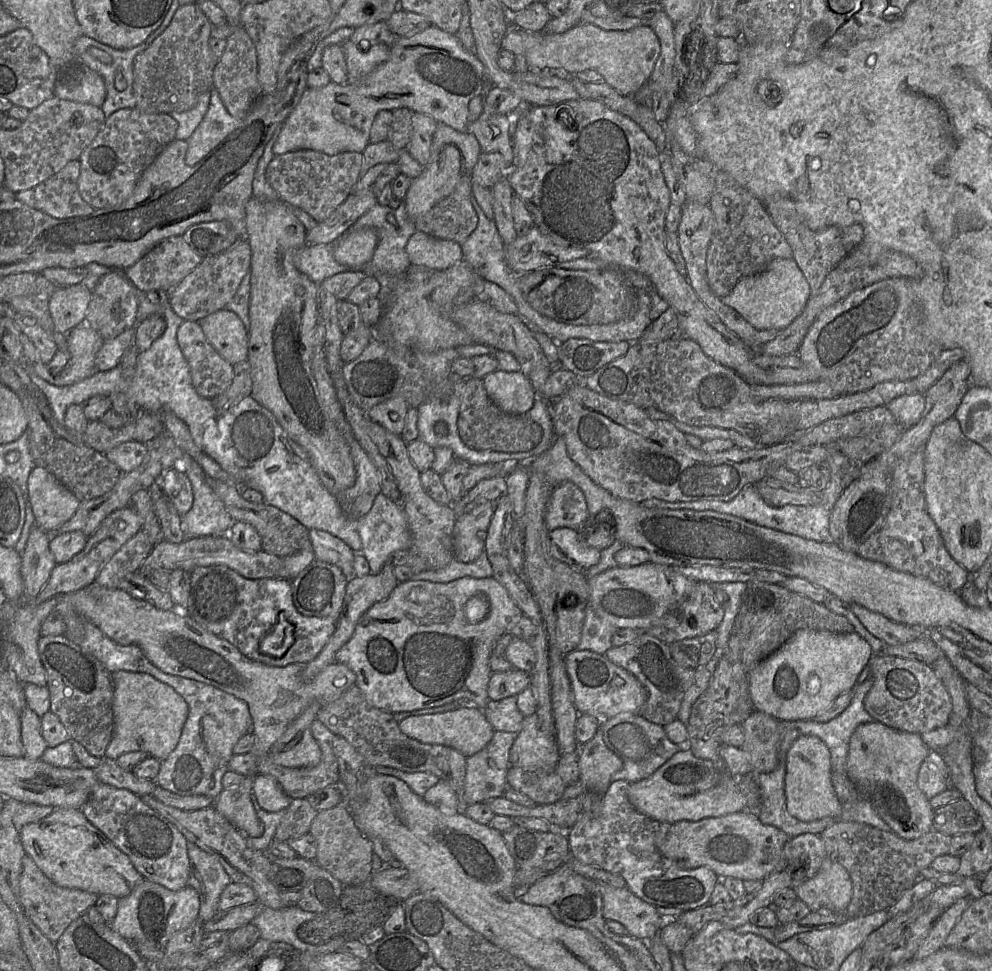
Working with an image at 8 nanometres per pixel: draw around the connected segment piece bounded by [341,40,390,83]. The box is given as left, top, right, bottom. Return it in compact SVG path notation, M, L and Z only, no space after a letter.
M348 40L341 45L341 48L344 51L347 64L347 83L356 83L360 81L366 75L376 69L379 65L384 63L390 55L390 47L384 43L378 43L369 47L368 50L363 51L358 47L358 45Z

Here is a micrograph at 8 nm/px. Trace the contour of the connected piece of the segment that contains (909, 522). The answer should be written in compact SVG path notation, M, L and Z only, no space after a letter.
M921 448L898 462L890 482L891 505L883 533L902 541L915 560L913 574L927 578L934 584L960 593L970 580L970 572L957 563L944 545L940 531L926 509L924 448Z

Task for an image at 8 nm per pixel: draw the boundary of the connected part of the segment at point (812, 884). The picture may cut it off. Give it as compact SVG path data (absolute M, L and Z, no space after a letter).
M829 855L823 860L814 877L793 889L797 898L803 901L810 911L818 911L823 907L834 912L845 911L853 893L849 873Z

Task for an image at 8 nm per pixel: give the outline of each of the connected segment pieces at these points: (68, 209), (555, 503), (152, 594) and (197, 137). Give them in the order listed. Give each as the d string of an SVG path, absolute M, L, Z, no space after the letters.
M79 159L70 161L37 186L17 192L16 198L30 208L58 219L89 215L95 209L79 193L80 166Z
M566 481L553 488L545 512L548 531L557 528L578 530L589 516L585 496L575 484Z
M139 571L126 575L119 588L128 592L132 597L145 600L161 610L177 609L169 592L161 590L151 583L146 575Z
M211 88L210 93L210 104L203 120L186 140L185 163L188 166L196 165L246 121L228 112L216 88Z

